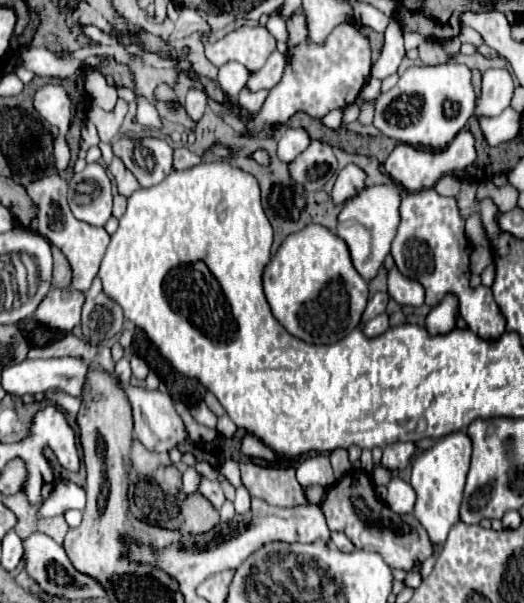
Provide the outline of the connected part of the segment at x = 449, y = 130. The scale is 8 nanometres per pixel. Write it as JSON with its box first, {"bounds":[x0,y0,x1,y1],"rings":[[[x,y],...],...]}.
{"bounds":[372,63,476,151],"rings":[[[442,63],[442,65],[434,65],[434,67],[410,67],[400,75],[398,83],[390,91],[382,93],[382,97],[378,99],[372,125],[376,129],[380,129],[384,135],[388,135],[400,143],[424,145],[424,147],[432,147],[432,149],[440,151],[466,127],[466,123],[474,111],[474,101],[476,101],[476,91],[472,85],[472,71],[466,65]]]}

